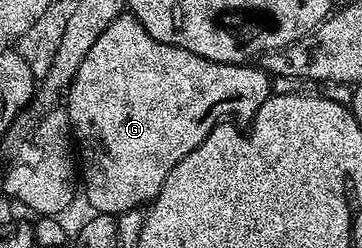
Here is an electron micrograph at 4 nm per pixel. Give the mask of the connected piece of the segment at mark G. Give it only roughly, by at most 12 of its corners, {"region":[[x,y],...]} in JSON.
{"region":[[117,17],[67,90],[98,213],[148,206],[271,78]]}

